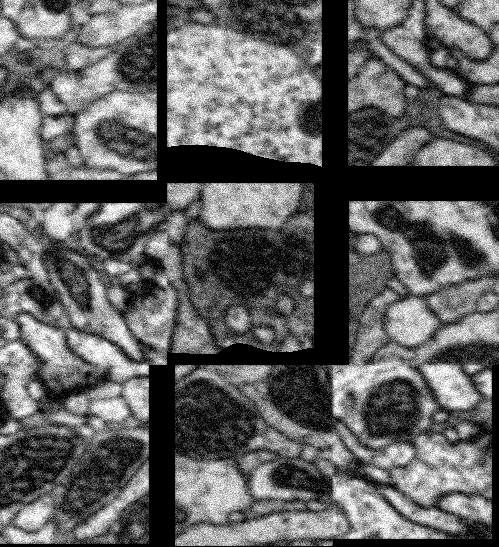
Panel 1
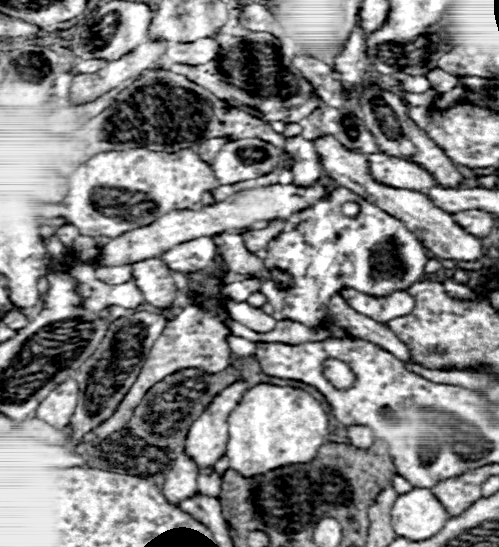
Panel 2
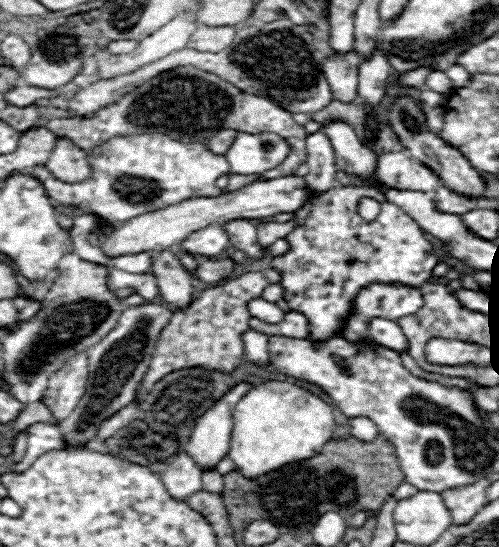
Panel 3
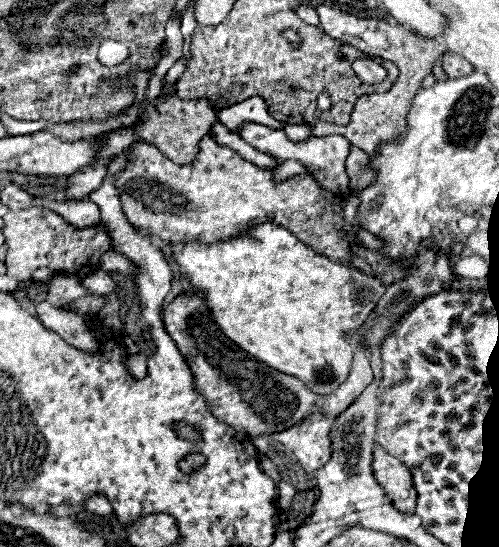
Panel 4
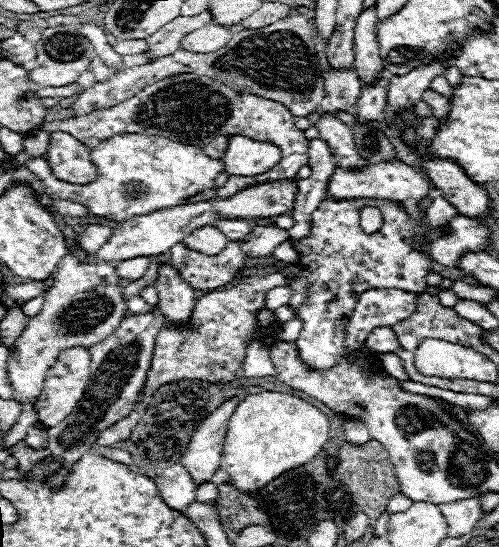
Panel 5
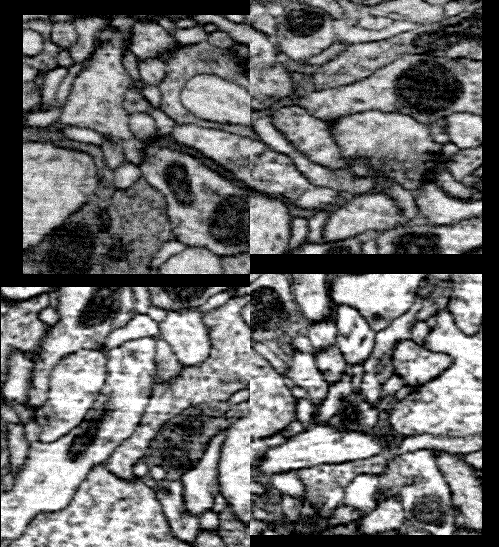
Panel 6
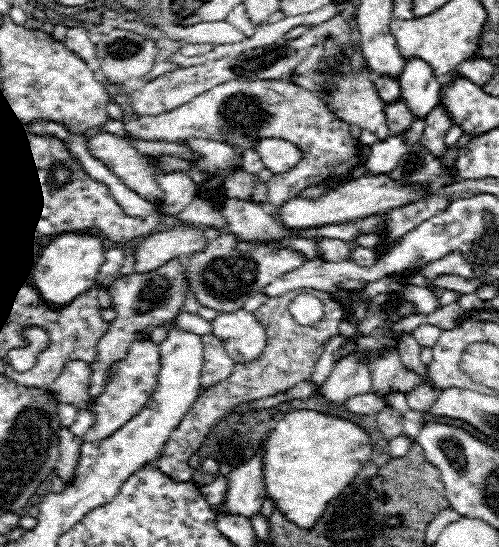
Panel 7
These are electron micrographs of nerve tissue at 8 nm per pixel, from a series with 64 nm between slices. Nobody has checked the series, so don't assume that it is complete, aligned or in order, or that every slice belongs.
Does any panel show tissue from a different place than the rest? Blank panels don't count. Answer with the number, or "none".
4

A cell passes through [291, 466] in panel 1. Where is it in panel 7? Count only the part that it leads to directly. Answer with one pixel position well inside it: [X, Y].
[279, 157]

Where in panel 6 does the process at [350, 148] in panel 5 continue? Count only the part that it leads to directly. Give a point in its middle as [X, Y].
[305, 372]

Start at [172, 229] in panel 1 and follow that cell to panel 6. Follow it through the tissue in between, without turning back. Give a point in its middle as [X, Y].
[209, 519]

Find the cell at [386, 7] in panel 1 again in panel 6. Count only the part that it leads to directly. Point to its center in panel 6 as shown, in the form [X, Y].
[434, 205]

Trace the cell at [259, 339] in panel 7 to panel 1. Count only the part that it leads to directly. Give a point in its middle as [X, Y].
[139, 393]

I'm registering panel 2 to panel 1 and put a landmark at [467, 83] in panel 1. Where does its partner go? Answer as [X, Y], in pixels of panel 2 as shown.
[281, 324]

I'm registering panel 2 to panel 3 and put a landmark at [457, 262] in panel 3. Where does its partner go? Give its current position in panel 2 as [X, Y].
[445, 260]

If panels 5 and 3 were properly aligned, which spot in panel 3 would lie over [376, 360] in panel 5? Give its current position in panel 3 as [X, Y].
[380, 353]

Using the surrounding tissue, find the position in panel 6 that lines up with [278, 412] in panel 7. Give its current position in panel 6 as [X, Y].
[230, 417]

